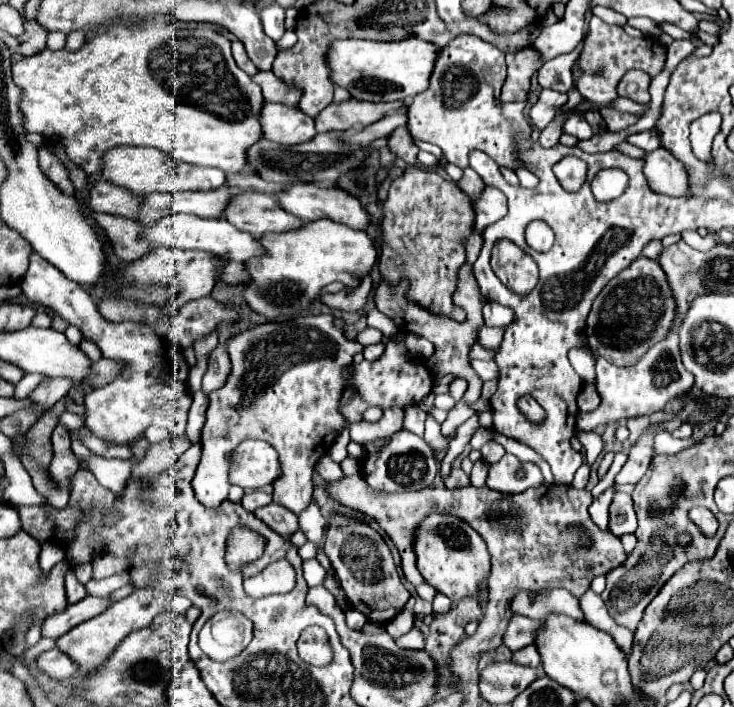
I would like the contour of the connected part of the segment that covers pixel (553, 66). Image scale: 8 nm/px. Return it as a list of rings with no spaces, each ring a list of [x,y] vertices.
[[[584,40],[578,44],[578,48],[574,48],[574,52],[570,54],[560,54],[556,56],[556,60],[548,60],[538,74],[538,84],[542,88],[550,88],[550,90],[558,90],[558,92],[570,92],[574,88],[574,78],[572,78],[572,66],[576,64],[580,50],[584,46]]]

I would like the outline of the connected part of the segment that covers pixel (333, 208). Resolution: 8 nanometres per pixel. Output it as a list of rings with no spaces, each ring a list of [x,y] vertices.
[[[294,184],[280,198],[280,206],[284,206],[284,210],[288,210],[290,214],[298,214],[298,218],[304,218],[306,222],[314,222],[314,220],[320,220],[320,218],[330,218],[334,222],[344,222],[346,226],[352,226],[356,230],[366,230],[372,222],[370,214],[360,204],[360,200],[356,196],[348,194],[346,190],[338,188],[338,186],[324,188],[324,186],[316,186],[316,184]]]

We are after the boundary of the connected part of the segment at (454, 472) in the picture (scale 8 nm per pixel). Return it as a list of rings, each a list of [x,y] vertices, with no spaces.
[[[452,468],[448,478],[444,480],[444,484],[446,484],[446,488],[456,488],[456,486],[464,486],[464,484],[468,486],[470,480],[468,480],[468,474],[462,468]]]

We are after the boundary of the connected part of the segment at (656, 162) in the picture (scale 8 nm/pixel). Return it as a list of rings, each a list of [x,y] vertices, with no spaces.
[[[658,148],[646,154],[644,174],[652,186],[652,190],[668,196],[688,194],[688,170],[684,164],[674,158],[668,150]]]

